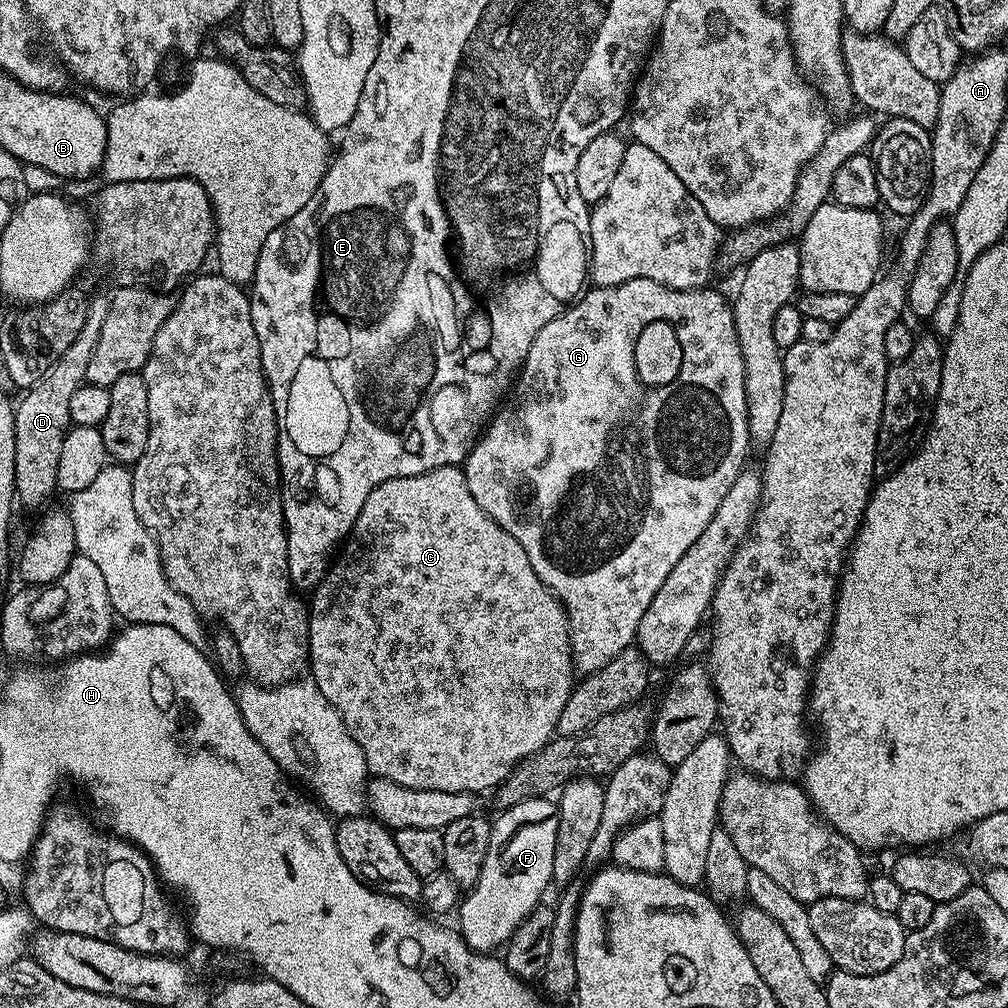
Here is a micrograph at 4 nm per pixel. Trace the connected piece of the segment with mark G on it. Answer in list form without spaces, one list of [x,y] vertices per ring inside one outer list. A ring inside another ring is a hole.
[[[634,278],[618,286],[589,287],[575,303],[538,330],[538,338],[534,338],[526,354],[506,403],[491,417],[462,465],[474,502],[478,502],[504,532],[518,538],[530,558],[530,566],[534,566],[534,574],[542,578],[568,615],[572,666],[577,673],[602,670],[602,666],[618,658],[622,650],[633,647],[638,622],[642,622],[642,614],[646,614],[654,594],[658,594],[670,570],[678,566],[678,558],[702,538],[702,530],[706,530],[710,518],[714,518],[718,506],[722,506],[722,498],[726,498],[730,486],[734,486],[740,473],[745,471],[744,459],[750,453],[746,366],[734,330],[731,303],[724,301],[723,294],[715,292],[714,288],[674,290],[646,278]]]

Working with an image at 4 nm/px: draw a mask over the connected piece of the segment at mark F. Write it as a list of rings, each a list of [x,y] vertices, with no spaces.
[[[539,796],[533,800],[523,800],[513,808],[503,809],[497,820],[491,821],[492,833],[490,846],[486,850],[486,862],[482,862],[482,874],[474,888],[467,889],[466,895],[458,905],[460,937],[472,947],[473,952],[495,953],[503,949],[509,938],[518,930],[518,926],[541,903],[540,900],[553,883],[552,867],[554,866],[554,842],[556,841],[556,816],[551,799]]]

